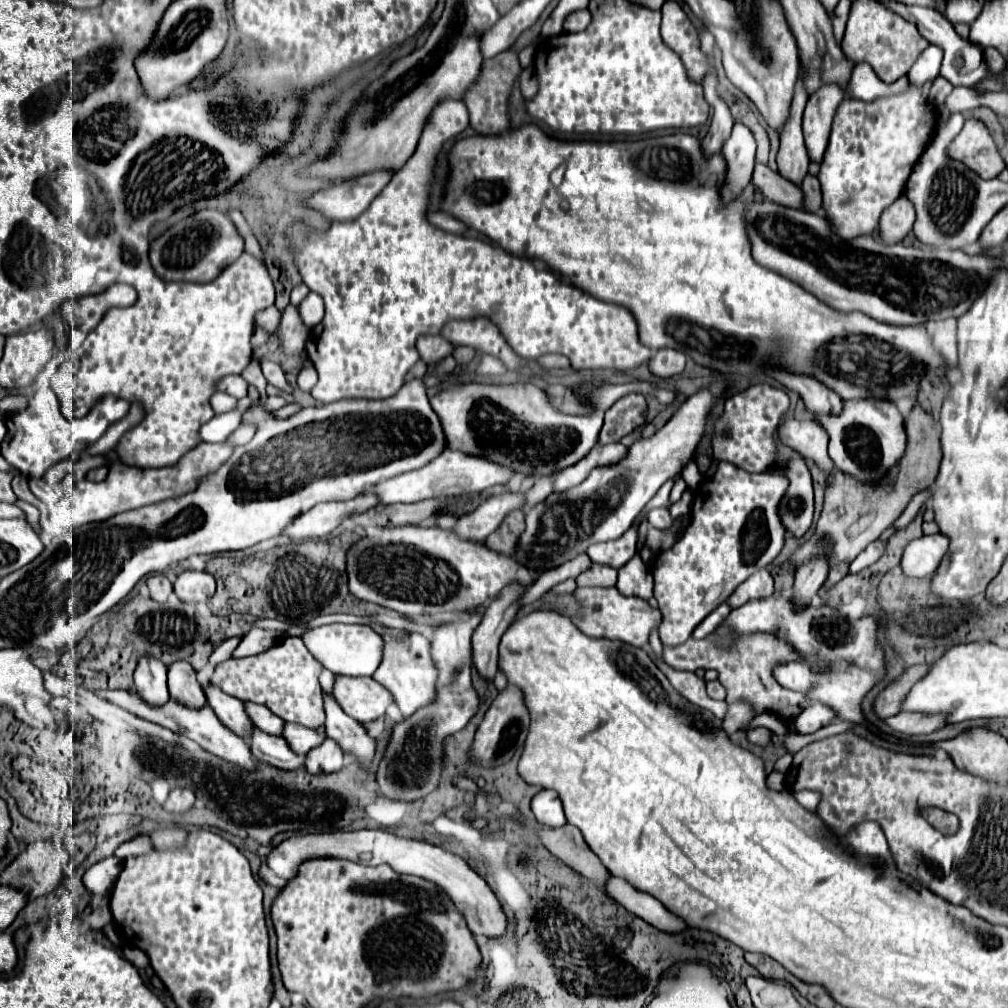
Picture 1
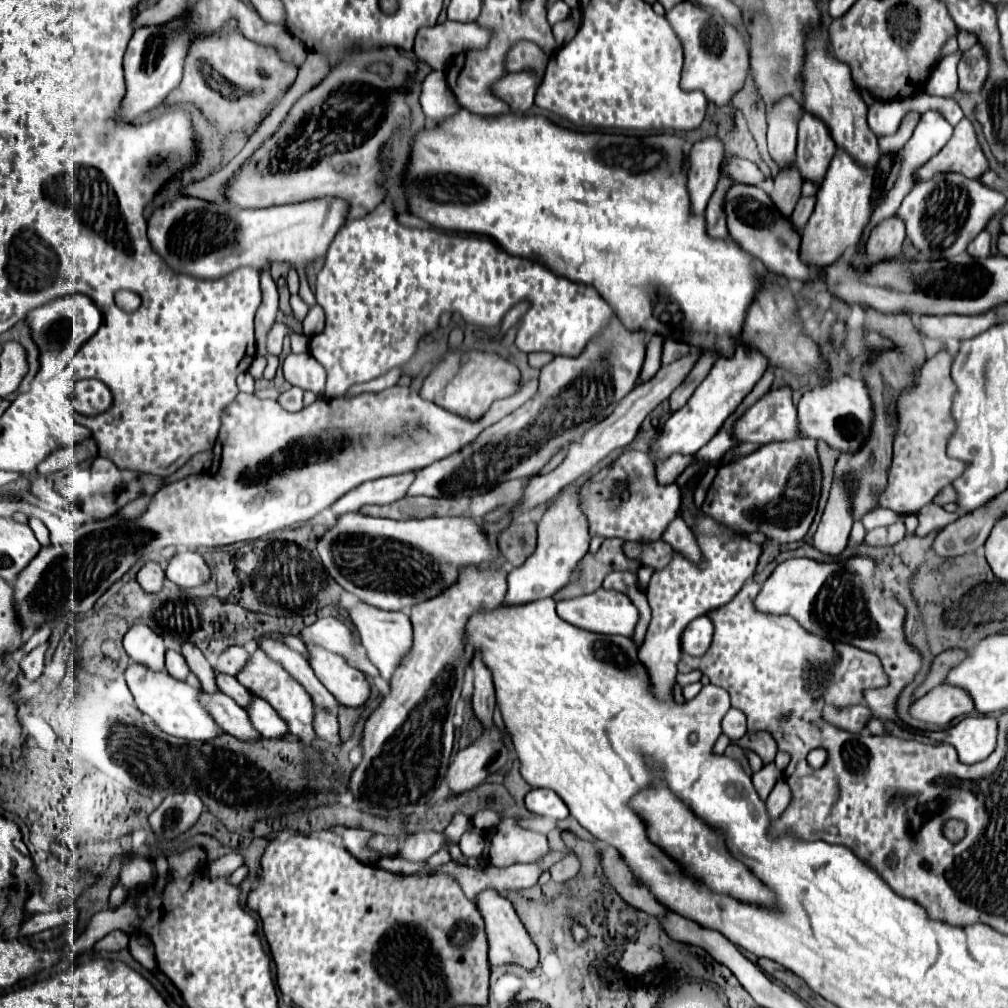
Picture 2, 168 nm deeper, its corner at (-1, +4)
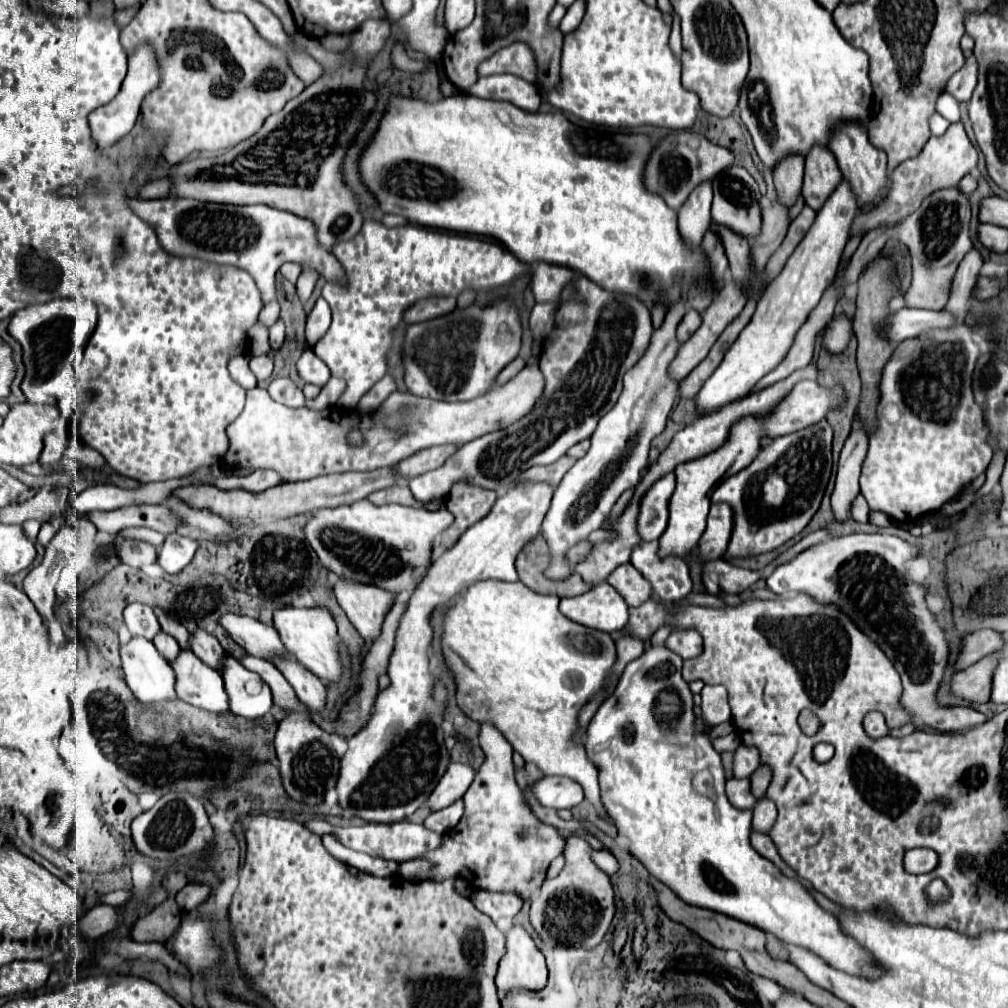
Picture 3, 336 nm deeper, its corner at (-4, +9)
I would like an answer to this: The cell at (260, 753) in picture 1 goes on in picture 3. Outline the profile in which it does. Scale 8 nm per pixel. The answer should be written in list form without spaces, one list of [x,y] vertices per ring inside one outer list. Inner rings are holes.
[[[181,650],[171,668],[175,670],[175,692],[183,702],[211,712],[229,710],[221,674],[215,674],[191,650]]]

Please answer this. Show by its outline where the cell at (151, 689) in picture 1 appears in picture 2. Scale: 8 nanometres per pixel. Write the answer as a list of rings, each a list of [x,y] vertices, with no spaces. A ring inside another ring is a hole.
[[[134,625],[124,635],[124,649],[132,657],[132,661],[148,667],[150,671],[166,671],[164,669],[164,655],[166,655],[164,641],[150,627]]]

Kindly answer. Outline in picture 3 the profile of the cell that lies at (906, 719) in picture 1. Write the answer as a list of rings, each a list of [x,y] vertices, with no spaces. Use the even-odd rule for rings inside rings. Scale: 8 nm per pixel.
[[[993,652],[981,658],[977,664],[961,670],[951,680],[951,690],[955,696],[967,702],[989,702],[991,698],[991,674],[995,672],[995,662],[999,660],[1001,652]]]

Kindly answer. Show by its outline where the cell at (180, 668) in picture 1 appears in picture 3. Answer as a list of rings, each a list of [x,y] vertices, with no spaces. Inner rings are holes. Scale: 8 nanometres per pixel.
[[[159,632],[159,634],[153,638],[153,642],[155,642],[155,648],[161,652],[161,656],[167,658],[167,660],[177,658],[177,654],[181,652],[179,644],[175,642],[175,638],[171,638],[171,636],[165,634],[165,632]]]

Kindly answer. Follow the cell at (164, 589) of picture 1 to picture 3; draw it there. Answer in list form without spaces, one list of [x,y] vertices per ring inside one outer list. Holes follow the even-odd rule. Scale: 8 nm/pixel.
[[[123,538],[123,542],[115,544],[115,552],[123,564],[133,568],[141,568],[143,564],[153,564],[157,560],[157,550],[153,544],[133,538]]]

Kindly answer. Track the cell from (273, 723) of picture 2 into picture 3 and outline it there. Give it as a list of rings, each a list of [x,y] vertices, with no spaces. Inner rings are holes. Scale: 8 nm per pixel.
[[[227,654],[227,662],[223,662],[225,690],[229,696],[229,710],[243,718],[261,718],[273,708],[273,698],[267,682],[259,678],[259,674],[249,672],[237,658]]]

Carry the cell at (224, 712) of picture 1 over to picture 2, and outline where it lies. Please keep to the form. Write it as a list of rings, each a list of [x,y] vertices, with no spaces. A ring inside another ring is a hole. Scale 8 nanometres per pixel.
[[[190,643],[182,645],[182,655],[190,667],[190,671],[200,679],[200,687],[204,693],[220,693],[220,687],[216,687],[216,673],[210,667],[210,663],[206,661],[206,657]]]

